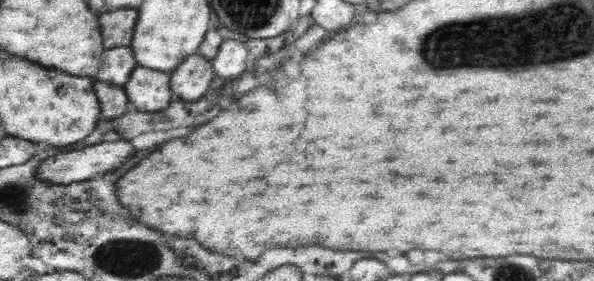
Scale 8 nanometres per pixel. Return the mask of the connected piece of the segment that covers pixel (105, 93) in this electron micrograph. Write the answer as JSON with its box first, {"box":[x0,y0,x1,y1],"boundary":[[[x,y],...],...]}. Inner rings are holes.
{"box":[93,78,131,121],"boundary":[[[93,78],[93,86],[99,104],[100,116],[104,121],[128,113],[131,105],[122,87],[99,82],[95,78]]]}

